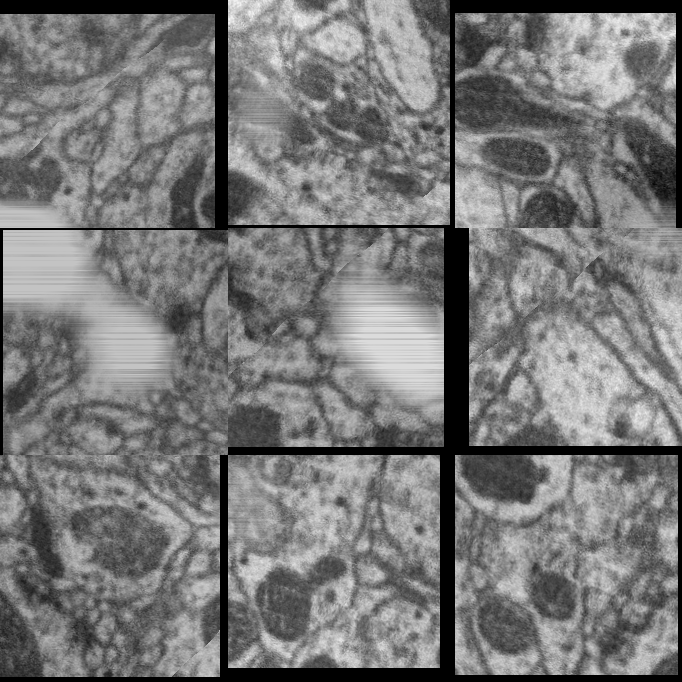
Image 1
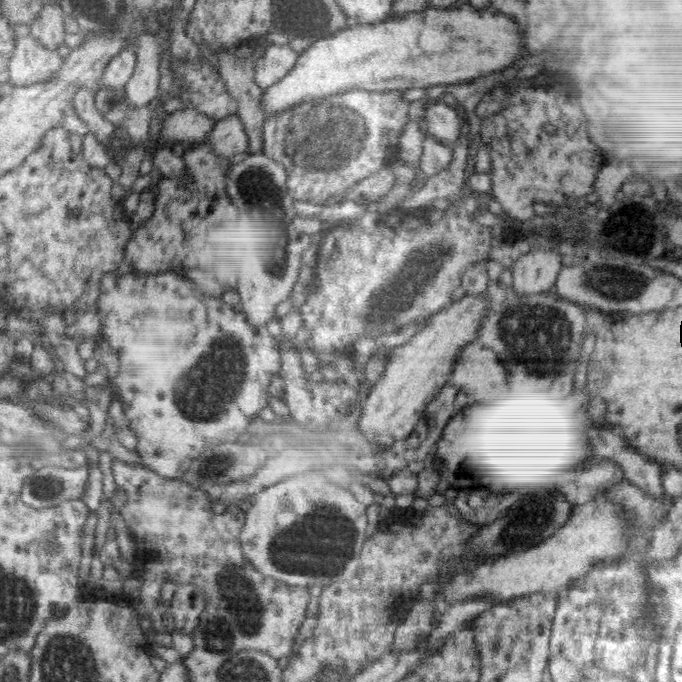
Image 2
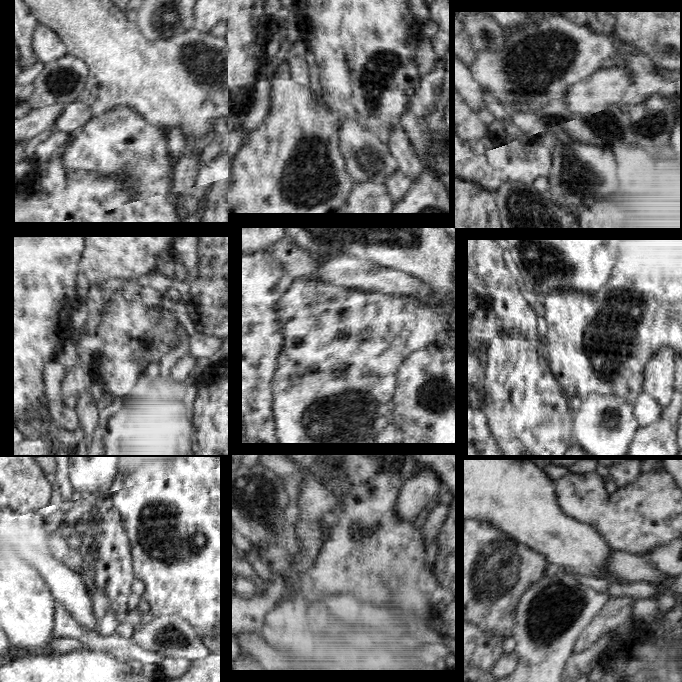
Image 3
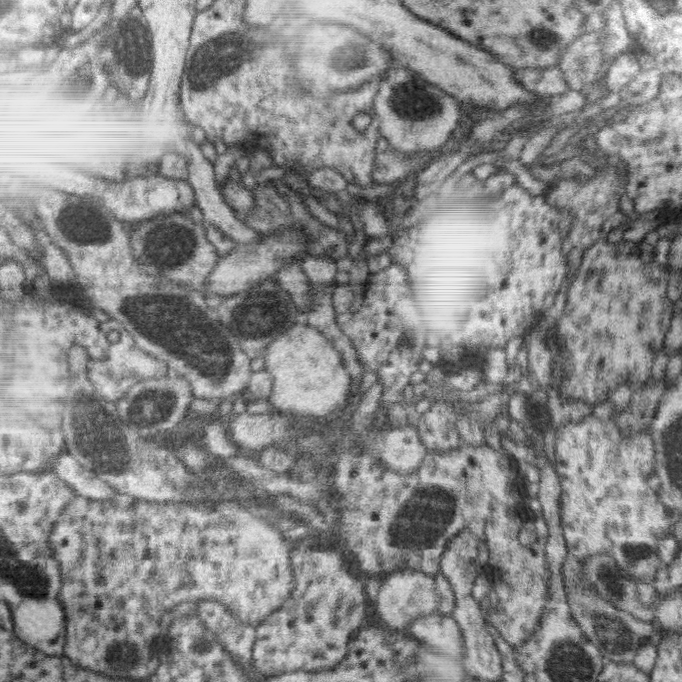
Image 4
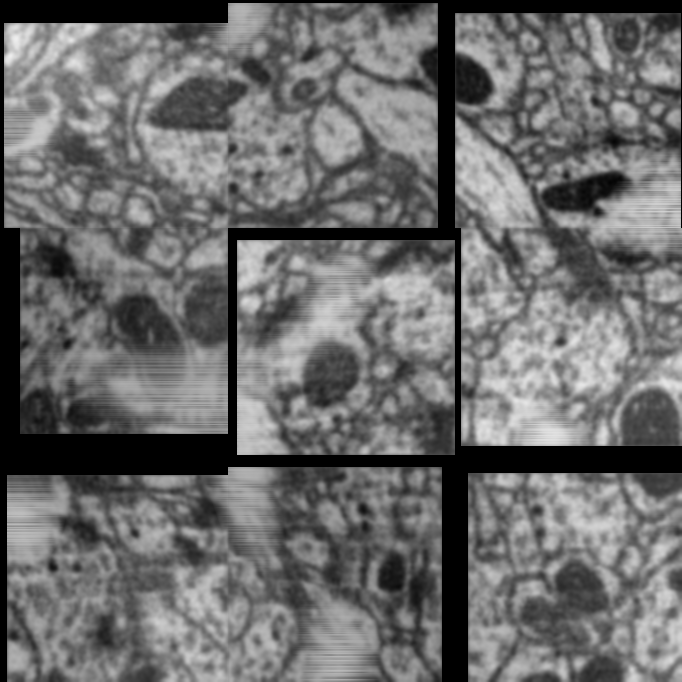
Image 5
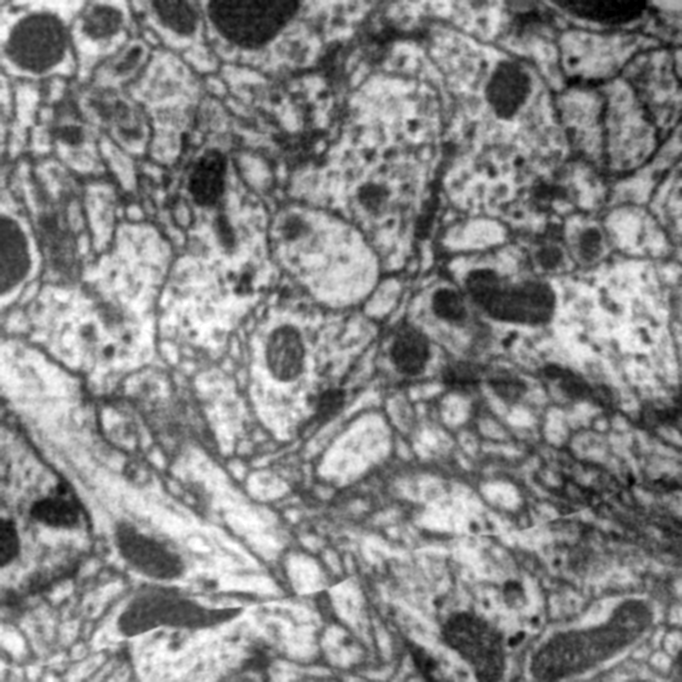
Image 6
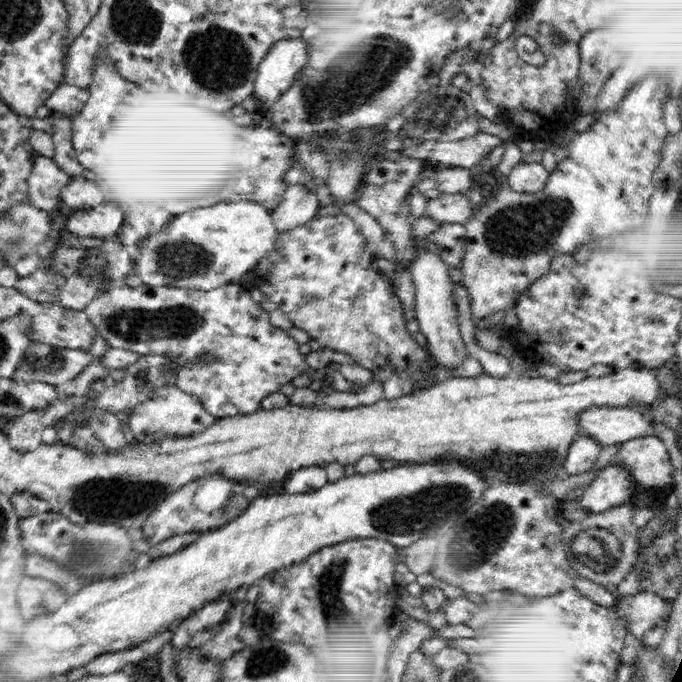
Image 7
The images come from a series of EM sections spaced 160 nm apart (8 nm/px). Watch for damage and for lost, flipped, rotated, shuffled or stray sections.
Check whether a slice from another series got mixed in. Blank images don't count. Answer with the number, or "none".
none

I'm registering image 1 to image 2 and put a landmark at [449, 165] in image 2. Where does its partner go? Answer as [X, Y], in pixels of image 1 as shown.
[3, 536]

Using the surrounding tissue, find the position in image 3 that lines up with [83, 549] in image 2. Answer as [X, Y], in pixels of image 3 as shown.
[302, 19]

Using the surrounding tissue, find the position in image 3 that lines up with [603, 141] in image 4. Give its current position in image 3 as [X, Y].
[58, 178]

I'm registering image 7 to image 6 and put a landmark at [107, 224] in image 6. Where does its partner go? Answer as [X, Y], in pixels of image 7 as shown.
[128, 437]

